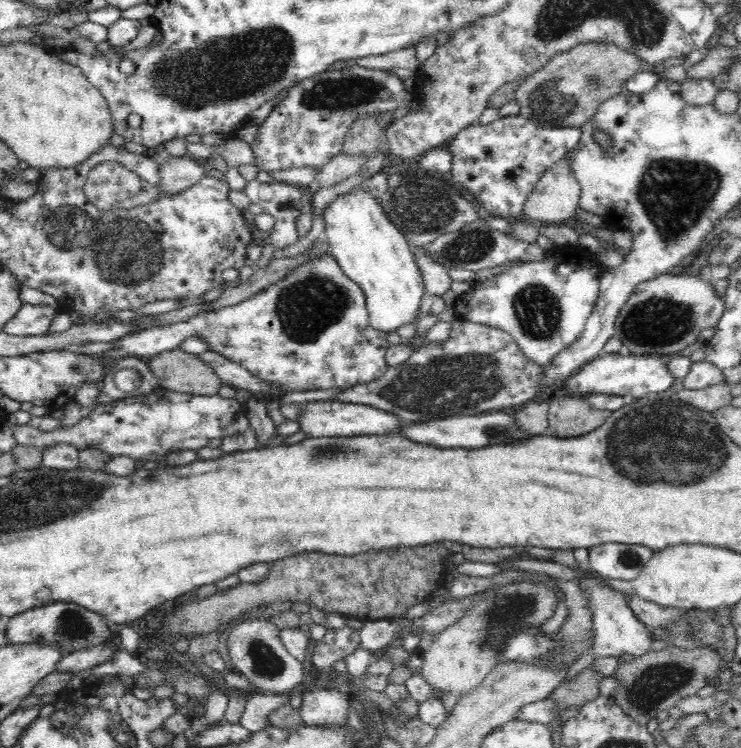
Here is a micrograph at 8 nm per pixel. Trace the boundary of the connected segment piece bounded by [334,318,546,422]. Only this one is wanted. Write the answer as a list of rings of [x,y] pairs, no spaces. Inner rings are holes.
[[[457,318],[451,323],[451,333],[446,340],[441,343],[431,342],[420,345],[405,362],[389,366],[382,377],[367,384],[358,384],[346,389],[340,392],[334,400],[378,408],[393,413],[403,421],[430,422],[525,405],[536,396],[540,380],[544,376],[546,376],[544,368],[536,365],[522,352],[510,333],[490,325]]]

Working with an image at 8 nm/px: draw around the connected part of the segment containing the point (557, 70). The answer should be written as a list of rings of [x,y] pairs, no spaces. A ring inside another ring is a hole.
[[[608,41],[585,42],[574,45],[570,50],[560,51],[532,76],[519,82],[514,99],[520,106],[519,114],[534,124],[548,128],[564,128],[581,126],[594,118],[597,108],[606,100],[617,94],[626,92],[626,82],[630,76],[640,72],[642,59],[632,51],[628,51]]]

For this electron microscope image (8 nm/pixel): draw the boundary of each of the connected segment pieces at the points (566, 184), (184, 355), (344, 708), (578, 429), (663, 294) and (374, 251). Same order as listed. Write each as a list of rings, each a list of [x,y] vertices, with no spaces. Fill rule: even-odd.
[[[564,156],[550,169],[524,202],[523,220],[558,224],[574,219],[579,207],[581,186],[570,171],[569,158]]]
[[[176,347],[146,359],[160,386],[177,393],[214,396],[223,386],[210,364]]]
[[[317,686],[315,690],[303,694],[299,713],[308,725],[343,727],[346,725],[351,698],[351,693]]]
[[[558,396],[549,403],[549,434],[557,438],[575,438],[602,426],[611,412],[591,408],[584,397]]]
[[[665,272],[652,280],[640,282],[630,294],[615,322],[615,336],[624,346],[624,350],[632,355],[674,355],[688,348],[698,339],[698,334],[704,328],[714,328],[724,312],[724,295],[718,296],[714,286],[708,280],[702,280],[700,275],[673,275]]]
[[[353,187],[349,192],[336,196],[322,212],[322,218],[325,222],[323,238],[329,243],[331,255],[338,261],[346,276],[360,285],[364,291],[370,325],[387,333],[412,322],[418,316],[421,298],[426,293],[425,282],[419,271],[413,247],[409,244],[406,235],[388,219],[379,199],[367,190]]]

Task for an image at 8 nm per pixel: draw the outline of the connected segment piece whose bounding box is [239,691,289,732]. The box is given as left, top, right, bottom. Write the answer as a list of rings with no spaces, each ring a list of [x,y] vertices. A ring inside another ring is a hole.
[[[253,691],[250,693],[248,702],[246,702],[239,724],[250,732],[264,730],[264,728],[272,725],[267,718],[268,714],[287,704],[288,701],[289,698],[284,693],[272,694]]]

